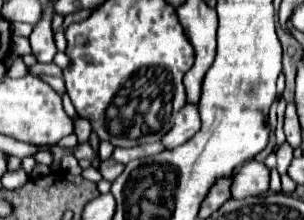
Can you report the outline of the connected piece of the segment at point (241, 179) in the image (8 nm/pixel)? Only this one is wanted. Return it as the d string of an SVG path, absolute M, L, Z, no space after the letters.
M246 162L234 174L234 186L230 188L230 196L234 200L242 200L248 196L260 196L268 192L270 172L262 162Z

